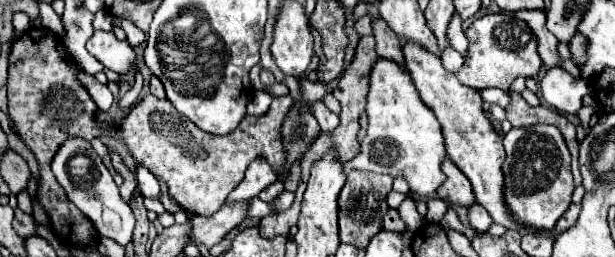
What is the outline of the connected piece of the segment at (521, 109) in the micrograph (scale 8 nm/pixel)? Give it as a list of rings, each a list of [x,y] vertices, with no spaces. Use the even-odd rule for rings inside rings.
[[[512,94],[512,104],[506,108],[506,118],[512,122],[512,126],[522,128],[522,126],[534,126],[534,124],[552,124],[562,130],[566,144],[572,152],[572,174],[574,182],[580,184],[582,176],[578,170],[578,142],[576,142],[576,128],[570,124],[562,114],[548,106],[530,106],[522,100],[520,94]]]

